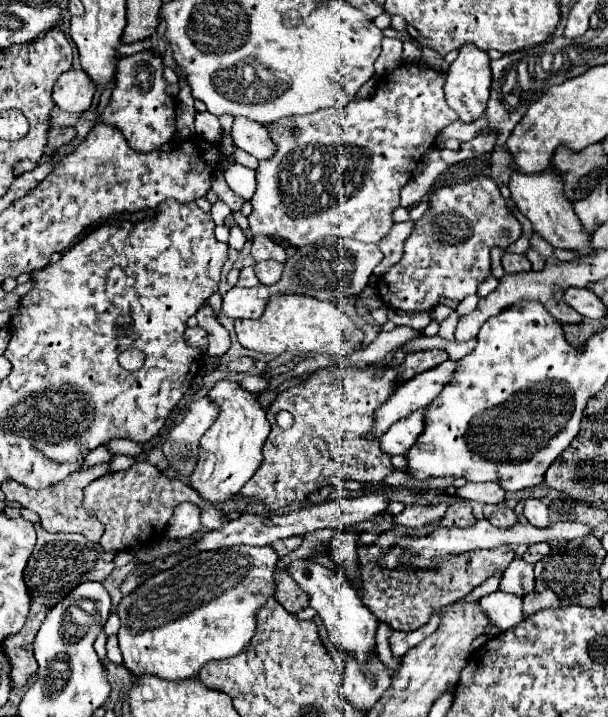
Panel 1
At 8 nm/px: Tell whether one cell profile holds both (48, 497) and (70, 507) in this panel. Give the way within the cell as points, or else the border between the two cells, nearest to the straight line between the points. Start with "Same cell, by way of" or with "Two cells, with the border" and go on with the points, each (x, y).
Same cell, by way of (61, 507)

